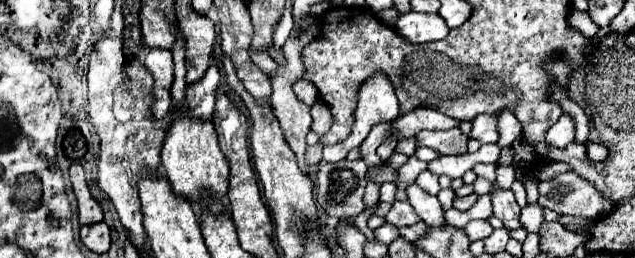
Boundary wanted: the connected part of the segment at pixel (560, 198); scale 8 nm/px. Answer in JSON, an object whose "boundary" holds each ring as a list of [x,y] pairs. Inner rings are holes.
{"boundary":[[[573,171],[559,175],[553,183],[539,183],[539,205],[561,215],[581,215],[589,219],[599,219],[599,215],[607,215],[613,209],[611,199]]]}

